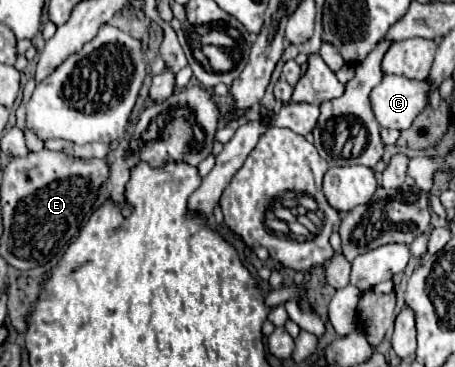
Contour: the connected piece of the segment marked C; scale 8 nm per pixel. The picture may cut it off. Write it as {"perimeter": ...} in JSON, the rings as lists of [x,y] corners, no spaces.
{"perimeter":[[[387,75],[373,87],[369,101],[379,127],[409,129],[413,119],[427,105],[429,85],[425,81],[411,81],[397,75]]]}

